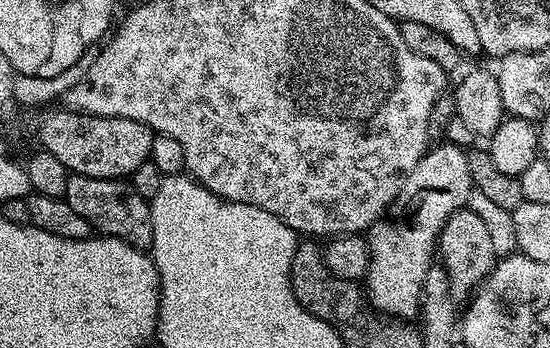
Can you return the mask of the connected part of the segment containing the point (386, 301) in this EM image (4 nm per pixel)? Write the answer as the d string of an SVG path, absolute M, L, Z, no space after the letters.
M440 141L429 146L415 162L412 171L410 167L405 174L394 202L367 232L370 265L362 280L368 302L380 314L409 321L415 320L420 310L422 281L426 269L434 265L440 230L474 195L465 148Z

